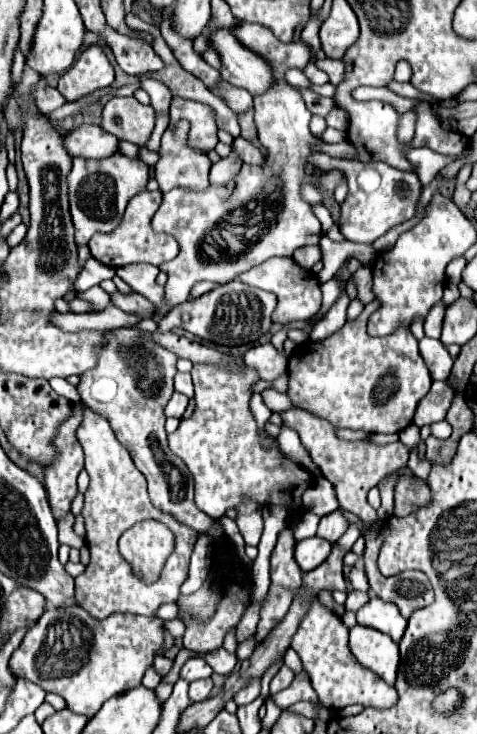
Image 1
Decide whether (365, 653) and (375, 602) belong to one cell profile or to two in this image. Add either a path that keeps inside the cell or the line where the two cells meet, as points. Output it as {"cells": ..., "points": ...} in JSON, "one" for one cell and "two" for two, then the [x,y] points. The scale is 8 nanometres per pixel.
{"cells":"two","points":[[358,624],[385,633],[391,637],[391,640],[399,644]]}

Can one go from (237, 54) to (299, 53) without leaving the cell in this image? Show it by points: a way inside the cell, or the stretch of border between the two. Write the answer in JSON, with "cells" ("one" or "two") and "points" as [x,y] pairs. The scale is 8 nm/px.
{"cells":"two","points":[[232,32],[242,45],[259,53],[274,66],[279,80]]}

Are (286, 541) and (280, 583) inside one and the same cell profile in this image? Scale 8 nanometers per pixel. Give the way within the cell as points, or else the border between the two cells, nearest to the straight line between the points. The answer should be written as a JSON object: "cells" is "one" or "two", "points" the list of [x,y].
{"cells":"one","points":[[282,562]]}

